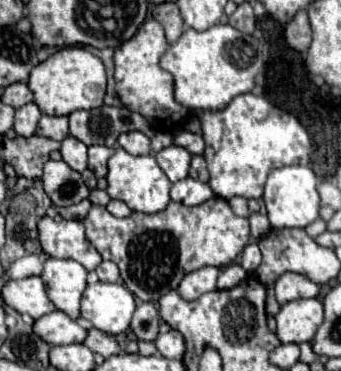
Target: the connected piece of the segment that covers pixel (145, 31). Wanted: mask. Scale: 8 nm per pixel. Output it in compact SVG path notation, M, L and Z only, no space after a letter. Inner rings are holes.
M154 19L144 21L144 25L136 31L136 35L114 51L114 65L116 65L114 81L116 81L116 93L120 101L130 111L136 111L144 119L148 119L156 131L172 133L178 127L182 127L182 123L190 117L190 111L174 101L172 75L162 71L158 65L158 59L164 55L166 49L168 49L168 43L166 43L162 25Z

